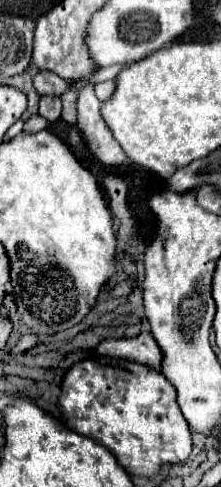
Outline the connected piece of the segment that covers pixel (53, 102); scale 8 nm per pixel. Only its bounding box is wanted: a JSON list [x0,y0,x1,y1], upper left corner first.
[40,97,62,123]

